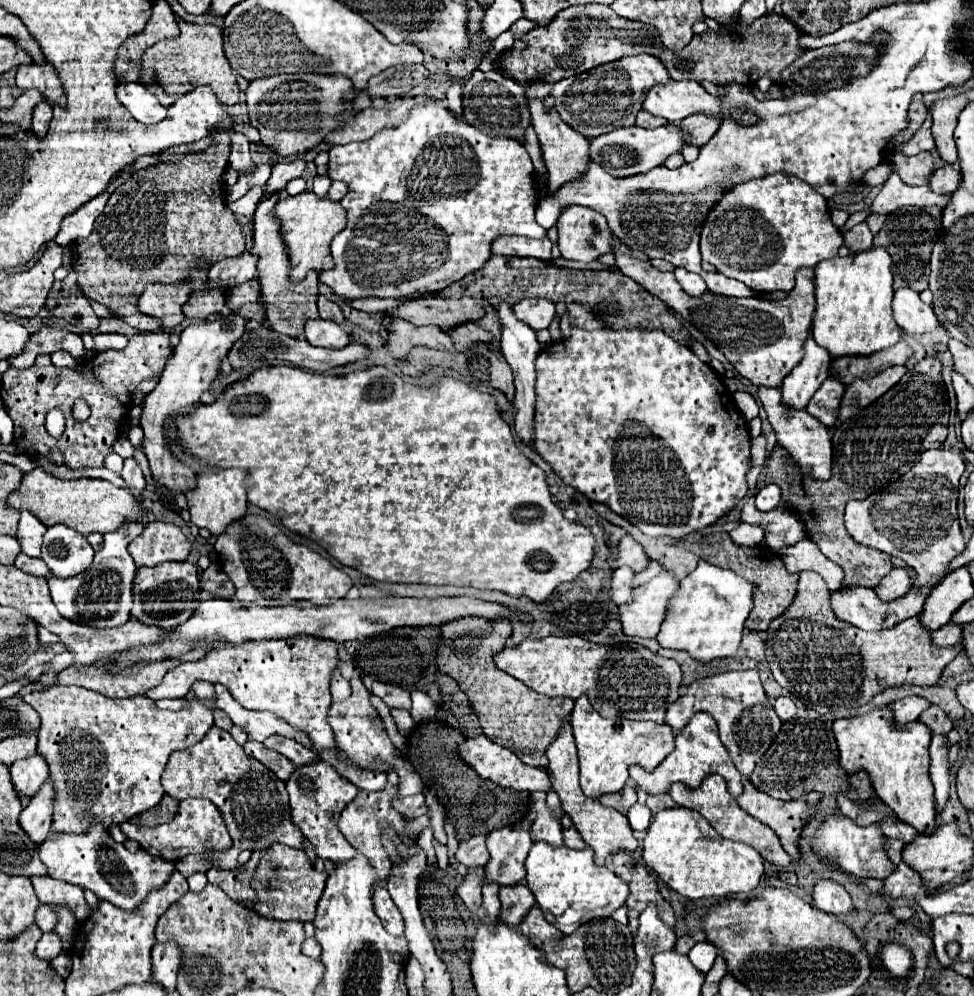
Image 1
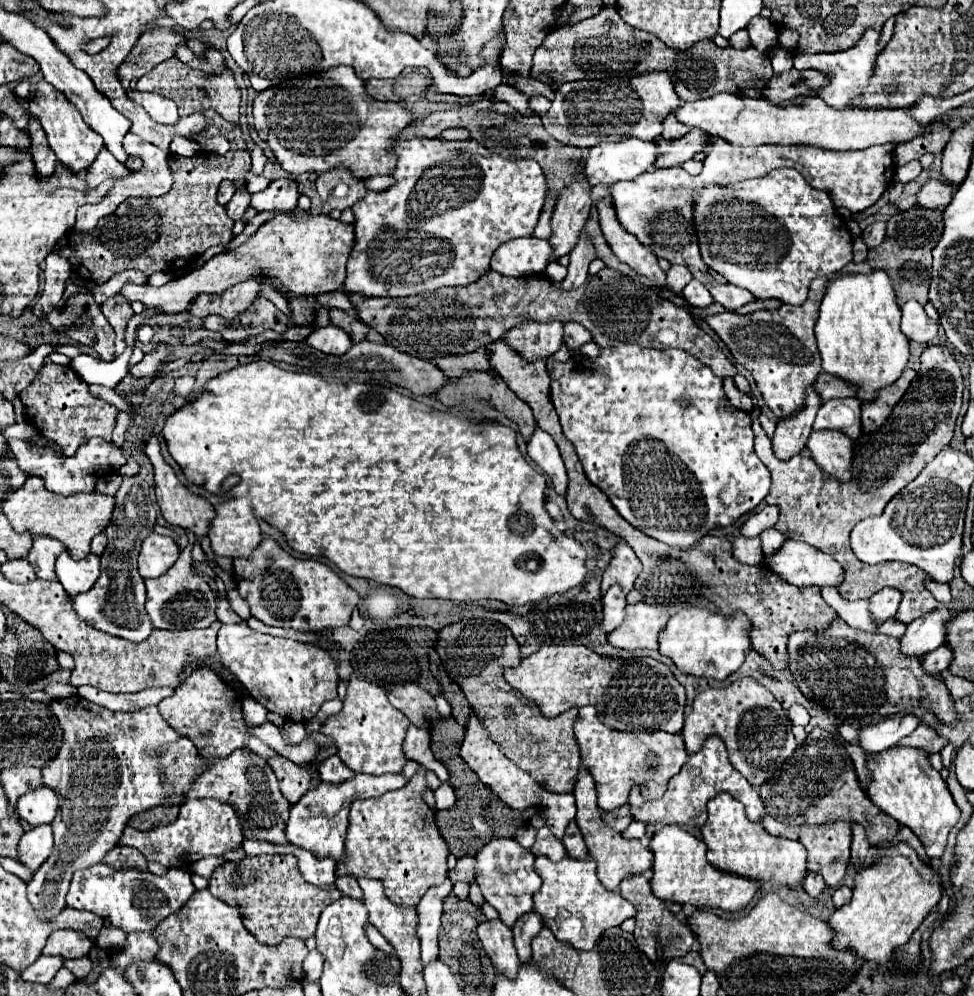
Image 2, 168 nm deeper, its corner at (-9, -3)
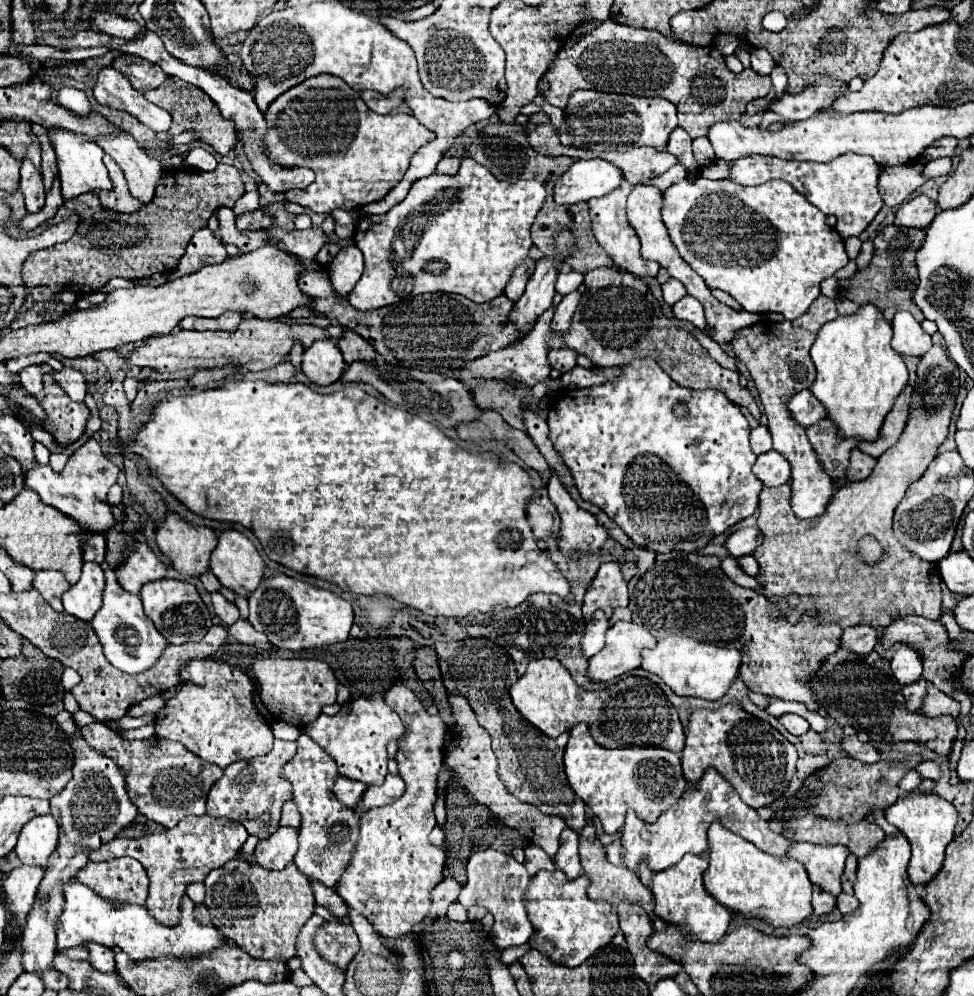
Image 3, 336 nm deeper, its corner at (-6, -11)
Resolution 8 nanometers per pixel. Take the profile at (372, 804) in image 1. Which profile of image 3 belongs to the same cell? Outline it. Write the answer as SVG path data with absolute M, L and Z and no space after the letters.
M393 685L385 693L385 703L401 717L405 725L405 737L399 743L397 751L397 765L399 765L399 775L407 783L405 795L389 805L369 809L361 813L361 835L357 841L357 849L353 853L353 861L349 869L343 873L339 885L335 891L345 899L345 903L361 913L371 925L373 931L379 937L403 937L413 931L413 925L425 919L429 911L429 893L433 885L443 881L443 865L445 865L445 853L439 847L433 847L429 843L429 833L435 827L435 815L433 815L433 805L437 801L437 773L443 765L443 737L447 731L447 725L441 721L439 715L429 715L421 701L409 691L405 685Z

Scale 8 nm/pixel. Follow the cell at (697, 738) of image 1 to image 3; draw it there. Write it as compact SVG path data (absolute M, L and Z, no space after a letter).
M707 771L697 785L687 787L685 797L681 797L681 801L677 801L677 805L673 809L669 809L665 815L661 815L657 823L649 825L649 823L643 823L641 819L637 819L635 813L627 813L625 825L621 829L623 865L631 871L637 871L639 863L647 861L649 869L653 873L659 873L659 871L665 871L667 867L679 863L685 853L701 855L701 853L709 851L707 829L713 821L719 821L725 829L745 837L747 841L751 841L761 851L765 851L773 857L779 857L779 859L787 857L791 841L785 839L783 835L773 833L769 829L767 821L759 819L757 811L749 809L749 805L745 805L741 801L741 797L733 789L733 785L729 785L729 781L725 781L717 771Z

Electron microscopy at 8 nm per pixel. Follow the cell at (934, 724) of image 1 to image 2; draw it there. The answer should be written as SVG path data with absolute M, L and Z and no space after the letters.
M920 723L916 727L916 731L908 737L904 737L898 745L904 745L904 747L918 747L918 749L924 749L926 753L938 753L942 747L948 745L948 739L938 735L936 729L932 729L930 725L926 723Z

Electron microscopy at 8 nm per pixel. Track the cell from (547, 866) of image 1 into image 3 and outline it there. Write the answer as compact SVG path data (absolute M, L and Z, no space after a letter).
M559 869L539 871L531 879L523 897L527 917L533 923L533 937L529 939L529 945L541 955L565 967L579 967L597 949L611 943L611 939L619 931L615 909L605 901L597 903L589 899L587 887L589 879L585 875L567 881L565 873L561 873Z

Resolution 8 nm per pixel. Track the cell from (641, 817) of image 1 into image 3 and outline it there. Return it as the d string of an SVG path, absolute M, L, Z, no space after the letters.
M615 839L613 843L609 843L609 845L605 847L605 855L607 855L607 861L609 861L609 863L621 865L621 841Z

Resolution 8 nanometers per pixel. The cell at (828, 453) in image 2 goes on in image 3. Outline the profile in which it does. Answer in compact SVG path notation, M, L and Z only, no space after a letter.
M853 449L851 453L851 463L849 463L849 469L847 469L847 477L851 481L863 481L865 477L869 477L869 473L873 471L875 467L875 457L869 457L865 455L863 451L859 449Z

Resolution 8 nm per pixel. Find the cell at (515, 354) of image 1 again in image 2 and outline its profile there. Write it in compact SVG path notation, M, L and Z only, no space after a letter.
M538 425L534 427L532 437L528 439L528 455L532 457L532 461L536 461L550 475L550 479L554 483L554 489L560 495L566 495L568 477L566 477L562 457L558 453L558 447L556 447L554 439L546 431L542 431Z

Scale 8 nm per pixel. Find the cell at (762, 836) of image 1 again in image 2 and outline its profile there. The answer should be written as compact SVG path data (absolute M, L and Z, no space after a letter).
M718 793L708 801L708 819L700 827L702 841L708 847L708 861L730 873L740 873L744 877L754 877L772 885L798 885L808 867L806 867L806 849L798 841L774 837L760 823L754 823L746 817L744 805L736 801L730 793Z

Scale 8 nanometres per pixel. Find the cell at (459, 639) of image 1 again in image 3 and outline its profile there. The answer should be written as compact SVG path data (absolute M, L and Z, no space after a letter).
M465 639L457 643L435 643L443 683L449 693L461 693L471 703L479 725L483 725L491 739L493 751L499 761L499 777L511 795L523 803L535 805L543 815L555 815L565 819L567 827L581 833L585 827L585 803L569 789L563 771L563 749L567 745L567 733L557 739L541 739L523 733L523 717L517 713L509 699L509 687L517 681L515 665L507 651L489 639Z

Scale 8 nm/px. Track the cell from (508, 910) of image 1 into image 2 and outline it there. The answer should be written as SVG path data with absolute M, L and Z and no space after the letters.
M530 911L524 913L524 917L520 917L512 931L514 931L514 945L518 949L518 959L520 961L530 961L530 941L538 935L538 931L542 929L542 919L538 913Z

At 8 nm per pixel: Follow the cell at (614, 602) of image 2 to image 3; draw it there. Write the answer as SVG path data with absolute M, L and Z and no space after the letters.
M597 611L591 621L587 621L585 625L585 635L581 637L579 641L579 647L581 647L581 655L585 659L593 657L603 645L605 645L605 633L609 629L609 621L605 617L603 611Z

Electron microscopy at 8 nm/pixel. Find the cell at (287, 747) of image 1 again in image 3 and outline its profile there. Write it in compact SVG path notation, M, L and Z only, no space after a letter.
M337 777L335 787L333 787L337 799L339 799L343 805L351 807L351 809L359 807L365 789L367 789L365 783L361 783L361 781L345 781L345 777Z

